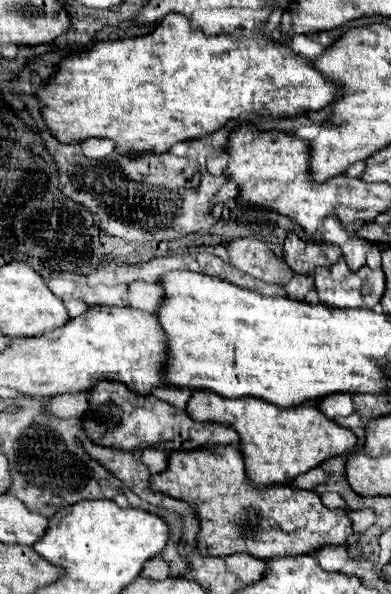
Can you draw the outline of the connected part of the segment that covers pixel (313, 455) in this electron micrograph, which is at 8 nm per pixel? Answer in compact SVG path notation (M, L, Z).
M194 390L186 412L198 422L216 422L230 426L240 436L240 452L246 464L246 476L258 486L290 484L292 478L304 474L324 460L346 454L356 446L356 436L326 418L314 404L302 404L294 408L276 408L260 398L236 398L228 400L210 390Z

